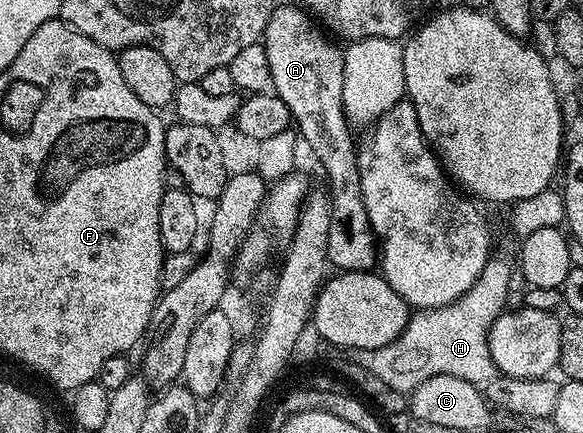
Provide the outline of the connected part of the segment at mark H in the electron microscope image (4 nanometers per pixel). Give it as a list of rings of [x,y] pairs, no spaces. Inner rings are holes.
[[[499,254],[492,255],[479,280],[464,296],[449,306],[424,308],[410,313],[405,330],[393,342],[380,348],[361,348],[352,351],[350,363],[373,370],[393,390],[412,393],[421,382],[437,374],[453,374],[465,382],[485,386],[495,375],[495,357],[491,354],[491,327],[508,307],[507,295],[511,292],[513,264]]]

